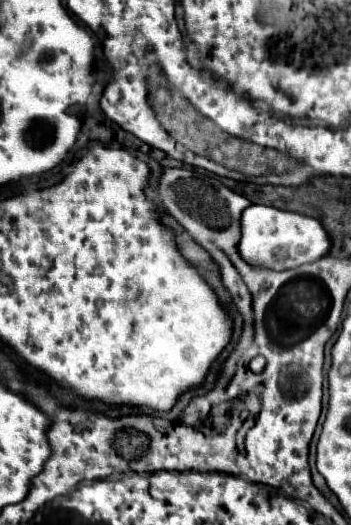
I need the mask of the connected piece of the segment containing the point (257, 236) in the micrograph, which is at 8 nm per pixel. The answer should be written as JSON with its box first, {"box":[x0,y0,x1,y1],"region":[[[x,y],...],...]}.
{"box":[237,205,329,271],"region":[[[251,205],[241,217],[241,239],[237,249],[251,267],[287,271],[321,259],[325,251],[329,251],[329,235],[325,235],[325,229],[313,217],[267,205]]]}

